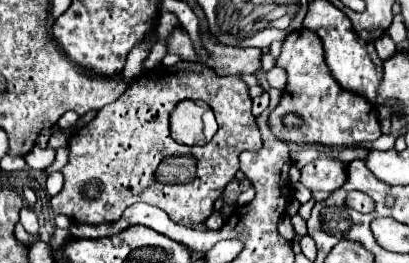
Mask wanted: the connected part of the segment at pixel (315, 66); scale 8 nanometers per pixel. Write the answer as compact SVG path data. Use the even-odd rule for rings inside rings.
M309 29L291 31L283 43L277 67L285 69L289 75L281 103L269 117L271 131L279 139L297 145L321 143L327 147L355 147L361 141L375 141L381 135L377 107L371 105L365 97L343 89L333 79L323 57L323 43L317 33ZM287 113L295 113L303 119L303 123L299 127L285 127L283 119Z

